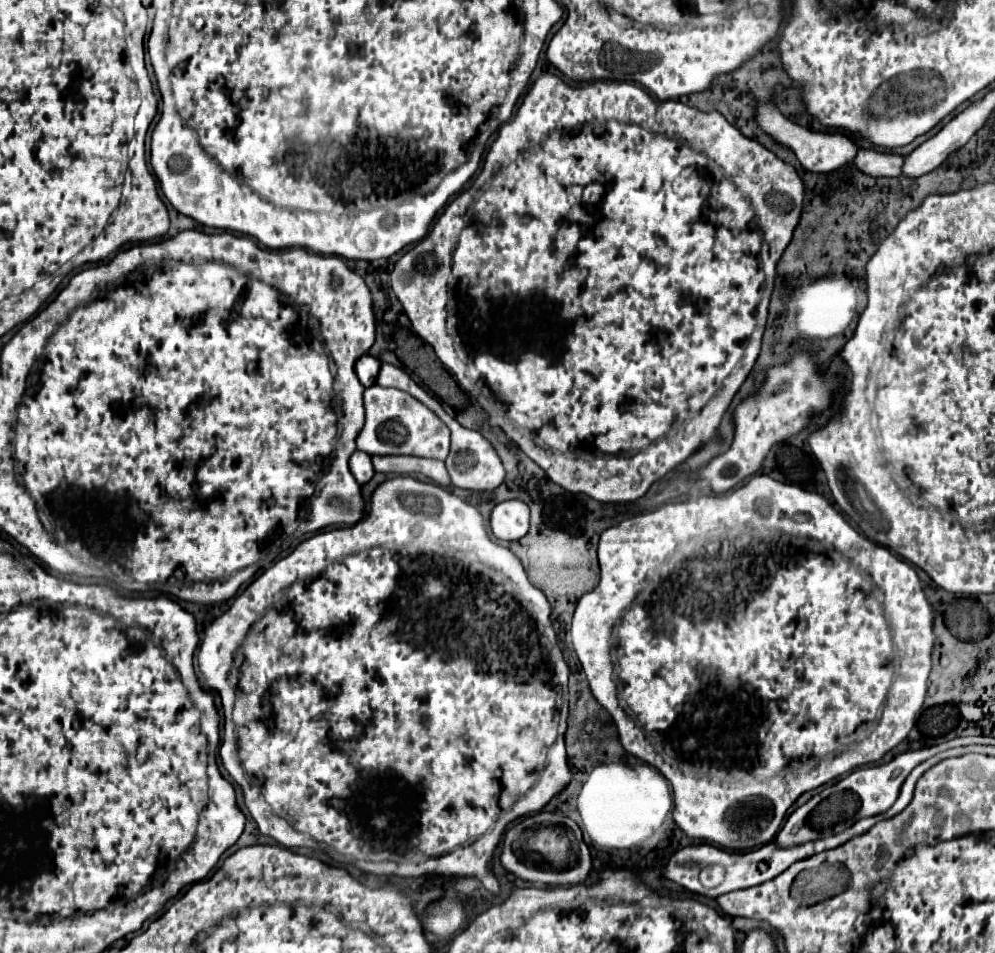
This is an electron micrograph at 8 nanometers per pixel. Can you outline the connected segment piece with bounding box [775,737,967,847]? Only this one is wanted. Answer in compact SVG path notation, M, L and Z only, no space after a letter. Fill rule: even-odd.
M951 739L927 749L919 749L919 751L907 751L897 755L891 763L879 765L879 767L865 767L865 769L857 769L851 775L847 775L845 779L837 781L835 791L827 791L827 793L819 793L817 797L813 797L811 801L807 801L805 805L801 805L799 809L795 809L789 819L785 821L785 825L781 827L781 831L777 833L775 841L781 843L783 847L791 847L791 845L799 845L803 841L815 841L821 839L825 835L833 835L839 833L847 827L851 827L853 823L857 823L863 817L873 817L879 813L885 813L897 799L899 789L903 785L903 781L907 779L907 775L925 759L933 757L939 751L957 747L957 745L967 745L967 739Z

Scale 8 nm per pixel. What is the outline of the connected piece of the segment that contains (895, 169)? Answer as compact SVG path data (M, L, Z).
M873 149L859 151L853 159L853 165L871 177L899 177L905 157L893 153L877 153Z

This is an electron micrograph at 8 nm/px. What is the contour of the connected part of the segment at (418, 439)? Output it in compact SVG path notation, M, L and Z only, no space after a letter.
M373 385L365 389L365 425L357 437L357 449L369 455L415 455L429 459L447 459L449 427L421 401L399 389Z

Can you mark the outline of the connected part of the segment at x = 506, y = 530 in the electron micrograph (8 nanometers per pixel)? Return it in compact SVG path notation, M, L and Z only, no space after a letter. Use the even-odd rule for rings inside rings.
M503 501L491 513L491 531L501 541L519 541L529 531L529 507L519 501Z

